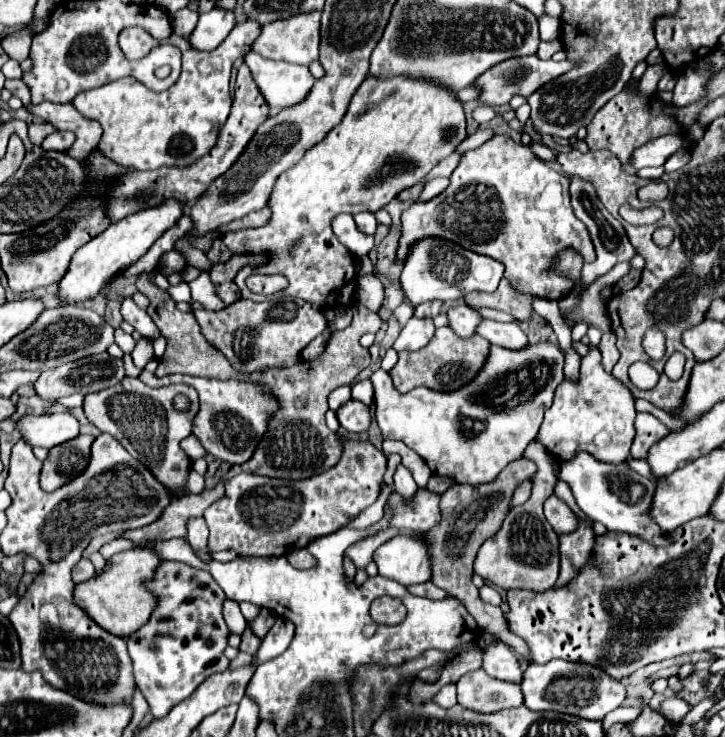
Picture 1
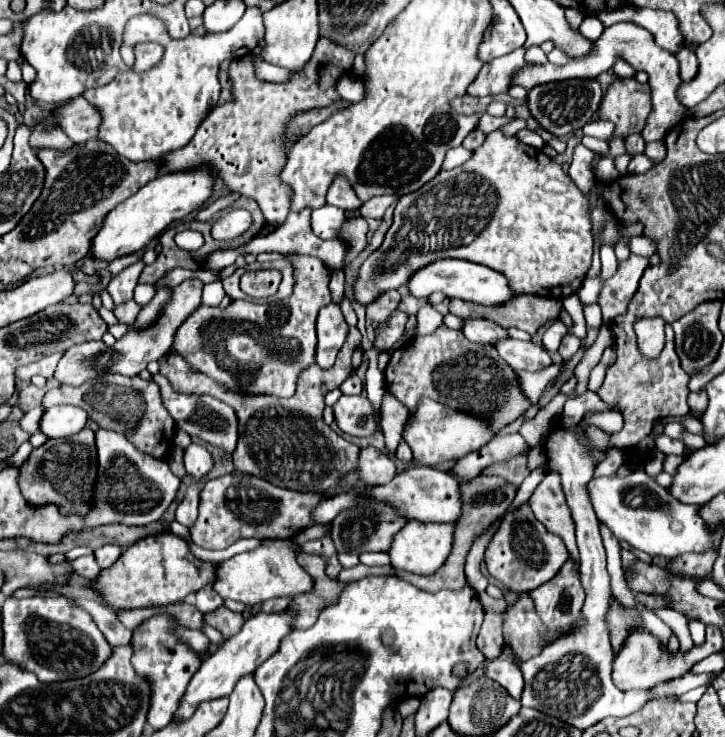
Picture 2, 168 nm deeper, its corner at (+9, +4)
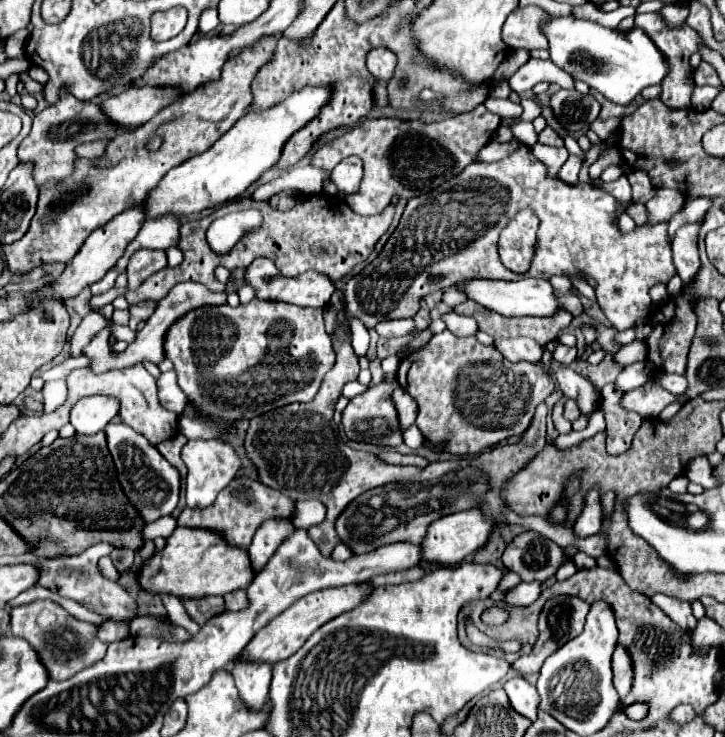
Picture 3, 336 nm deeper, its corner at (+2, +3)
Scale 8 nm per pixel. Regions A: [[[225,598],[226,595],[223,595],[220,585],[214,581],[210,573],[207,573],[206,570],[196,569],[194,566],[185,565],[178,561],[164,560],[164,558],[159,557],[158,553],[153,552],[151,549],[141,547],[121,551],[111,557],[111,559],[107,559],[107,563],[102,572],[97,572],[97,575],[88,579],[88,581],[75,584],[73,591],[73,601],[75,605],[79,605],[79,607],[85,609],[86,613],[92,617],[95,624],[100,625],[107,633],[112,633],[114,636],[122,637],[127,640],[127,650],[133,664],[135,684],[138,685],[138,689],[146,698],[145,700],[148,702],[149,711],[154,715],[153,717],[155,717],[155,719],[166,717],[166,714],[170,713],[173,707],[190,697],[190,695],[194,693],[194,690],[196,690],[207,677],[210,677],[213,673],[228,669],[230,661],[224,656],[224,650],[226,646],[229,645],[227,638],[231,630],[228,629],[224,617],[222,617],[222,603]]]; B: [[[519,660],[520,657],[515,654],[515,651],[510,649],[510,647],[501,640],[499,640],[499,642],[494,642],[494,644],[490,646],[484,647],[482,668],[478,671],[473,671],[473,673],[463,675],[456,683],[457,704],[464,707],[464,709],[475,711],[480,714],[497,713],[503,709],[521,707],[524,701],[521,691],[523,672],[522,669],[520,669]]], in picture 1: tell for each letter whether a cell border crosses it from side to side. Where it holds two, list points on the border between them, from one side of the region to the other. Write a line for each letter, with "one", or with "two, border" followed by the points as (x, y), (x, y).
A: two, border (165, 560), (146, 583), (156, 604), (146, 622), (126, 639)
B: two, border (481, 669), (495, 678), (520, 684)

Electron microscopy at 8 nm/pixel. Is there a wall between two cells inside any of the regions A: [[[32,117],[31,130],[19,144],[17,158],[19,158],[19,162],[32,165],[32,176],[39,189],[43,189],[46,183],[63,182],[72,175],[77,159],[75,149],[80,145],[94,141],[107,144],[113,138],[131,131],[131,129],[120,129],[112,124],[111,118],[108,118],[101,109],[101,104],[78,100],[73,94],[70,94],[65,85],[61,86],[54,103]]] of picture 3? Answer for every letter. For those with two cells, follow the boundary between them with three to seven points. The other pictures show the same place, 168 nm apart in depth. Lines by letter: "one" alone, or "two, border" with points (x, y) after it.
A: one

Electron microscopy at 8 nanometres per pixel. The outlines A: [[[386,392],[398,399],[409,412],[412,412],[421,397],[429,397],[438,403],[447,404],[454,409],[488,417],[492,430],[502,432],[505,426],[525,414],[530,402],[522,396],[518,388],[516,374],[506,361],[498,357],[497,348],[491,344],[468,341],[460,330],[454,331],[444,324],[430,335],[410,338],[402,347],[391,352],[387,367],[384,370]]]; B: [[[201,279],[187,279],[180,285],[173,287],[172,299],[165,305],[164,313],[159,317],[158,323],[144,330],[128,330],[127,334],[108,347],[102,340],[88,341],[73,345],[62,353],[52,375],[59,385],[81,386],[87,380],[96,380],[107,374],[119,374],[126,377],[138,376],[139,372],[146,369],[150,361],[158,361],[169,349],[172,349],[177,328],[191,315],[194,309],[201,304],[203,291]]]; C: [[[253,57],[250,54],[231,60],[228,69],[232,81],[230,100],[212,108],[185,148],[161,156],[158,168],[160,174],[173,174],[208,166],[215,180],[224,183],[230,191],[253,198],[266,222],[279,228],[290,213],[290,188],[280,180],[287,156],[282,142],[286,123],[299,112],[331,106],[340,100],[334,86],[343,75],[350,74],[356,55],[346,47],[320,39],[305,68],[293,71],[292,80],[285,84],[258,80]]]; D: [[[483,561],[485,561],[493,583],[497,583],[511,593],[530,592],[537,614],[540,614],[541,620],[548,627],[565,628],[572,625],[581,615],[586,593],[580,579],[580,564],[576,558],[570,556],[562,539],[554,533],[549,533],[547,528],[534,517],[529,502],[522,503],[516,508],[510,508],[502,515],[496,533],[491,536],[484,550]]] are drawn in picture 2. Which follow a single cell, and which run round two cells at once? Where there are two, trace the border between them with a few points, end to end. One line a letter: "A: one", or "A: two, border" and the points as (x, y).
A: one
B: one
C: one
D: two, border (569, 555), (551, 578), (530, 592)

